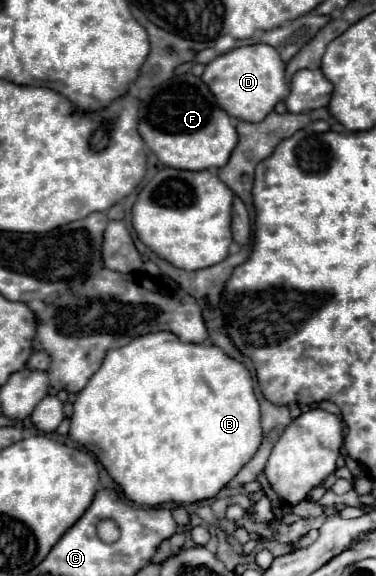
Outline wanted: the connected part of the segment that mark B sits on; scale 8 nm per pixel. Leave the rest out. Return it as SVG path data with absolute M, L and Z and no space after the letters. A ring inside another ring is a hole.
M156 332L156 334L146 334L140 338L134 338L124 348L106 352L100 370L88 380L84 390L80 390L74 400L74 412L70 418L68 436L72 442L76 442L84 448L92 448L96 452L98 460L102 462L102 466L106 468L110 478L120 486L120 490L124 492L124 496L130 502L134 502L138 506L154 508L154 506L168 504L168 502L192 504L192 502L200 502L206 498L214 498L238 474L238 470L248 462L248 458L252 458L252 454L258 450L258 446L262 442L262 428L260 428L260 408L258 408L258 400L254 396L252 378L250 378L250 372L240 362L228 358L220 348L216 348L212 344L184 344L174 334Z

